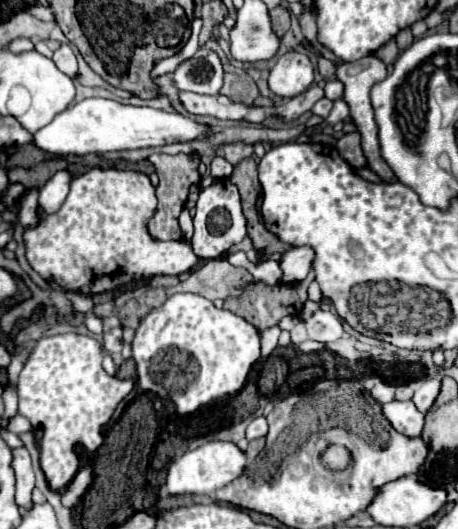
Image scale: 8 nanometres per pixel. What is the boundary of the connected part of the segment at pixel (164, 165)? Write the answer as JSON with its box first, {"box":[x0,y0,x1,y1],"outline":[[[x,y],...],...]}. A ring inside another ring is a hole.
{"box":[148,153,200,241],"outline":[[[154,153],[148,157],[148,161],[154,165],[156,175],[160,179],[158,187],[156,187],[156,195],[158,195],[158,207],[156,213],[148,225],[148,231],[152,233],[152,237],[160,239],[160,241],[168,241],[168,239],[182,239],[182,231],[178,227],[178,215],[186,203],[188,197],[188,187],[190,185],[198,185],[200,183],[200,173],[196,171],[200,159],[194,155],[194,159],[188,159],[188,155],[162,155],[162,153]]]}

